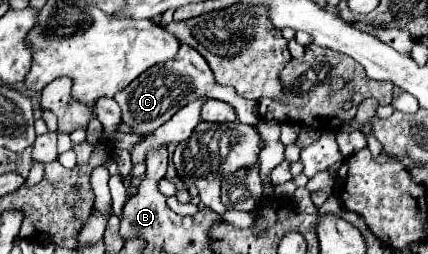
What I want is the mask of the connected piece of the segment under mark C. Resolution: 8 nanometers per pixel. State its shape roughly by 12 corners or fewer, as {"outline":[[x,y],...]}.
{"outline":[[189,45],[113,99],[145,137],[189,99],[223,99],[257,125],[257,103],[217,85]]}

